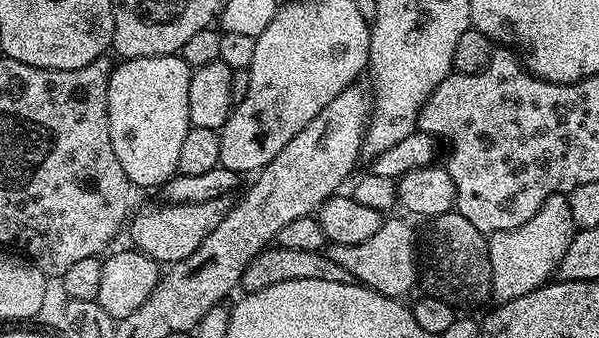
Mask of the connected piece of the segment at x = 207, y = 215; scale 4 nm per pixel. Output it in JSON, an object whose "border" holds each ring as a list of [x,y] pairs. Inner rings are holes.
{"border":[[[214,197],[210,201],[187,205],[161,204],[148,210],[146,214],[135,212],[128,225],[128,233],[130,229],[130,237],[134,240],[131,241],[133,248],[147,253],[159,263],[188,259],[188,255],[192,255],[192,251],[196,251],[196,247],[200,247],[200,243],[204,243],[208,235],[212,235],[212,230],[219,225],[220,219],[224,219],[228,208],[226,197]]]}

